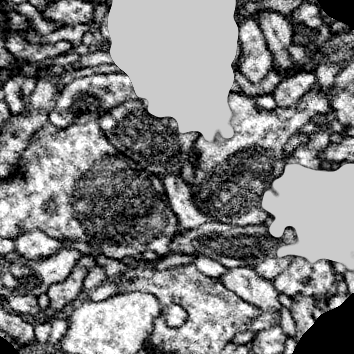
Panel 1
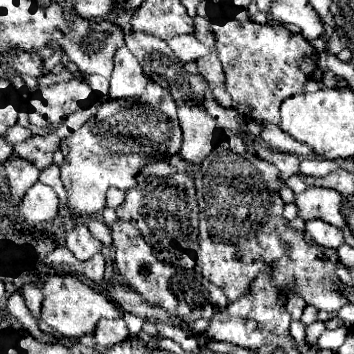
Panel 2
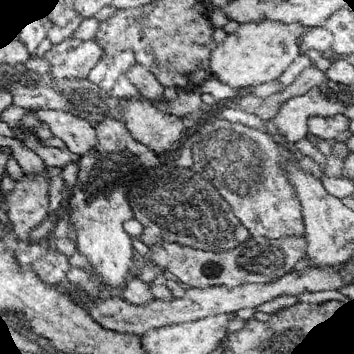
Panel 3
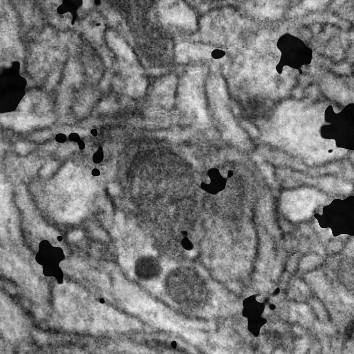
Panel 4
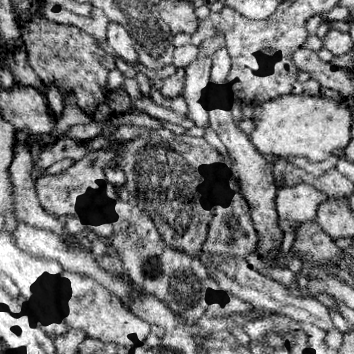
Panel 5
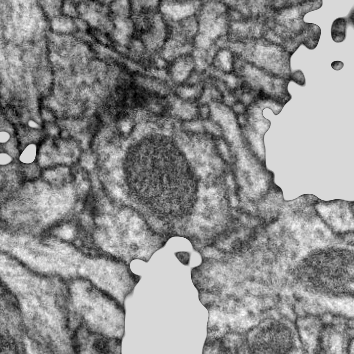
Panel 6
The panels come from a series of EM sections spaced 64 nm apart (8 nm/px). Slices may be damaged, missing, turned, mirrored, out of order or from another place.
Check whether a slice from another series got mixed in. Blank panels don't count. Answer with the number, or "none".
none

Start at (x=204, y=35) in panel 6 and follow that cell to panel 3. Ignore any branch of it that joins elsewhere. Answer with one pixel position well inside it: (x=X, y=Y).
(x=164, y=133)

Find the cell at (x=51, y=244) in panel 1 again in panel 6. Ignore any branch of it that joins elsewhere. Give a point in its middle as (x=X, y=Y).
(x=339, y=215)

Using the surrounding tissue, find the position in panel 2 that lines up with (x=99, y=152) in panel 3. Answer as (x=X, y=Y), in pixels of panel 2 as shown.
(x=138, y=105)

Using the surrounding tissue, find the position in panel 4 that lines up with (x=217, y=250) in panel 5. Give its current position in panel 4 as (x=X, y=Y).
(x=219, y=253)

